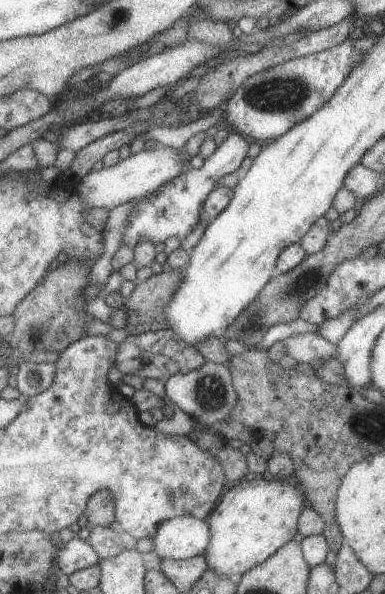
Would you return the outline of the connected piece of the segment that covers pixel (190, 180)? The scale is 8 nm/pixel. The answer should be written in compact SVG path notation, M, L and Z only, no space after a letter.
M229 134L215 148L213 153L203 161L198 169L189 169L180 176L167 181L161 191L152 200L136 199L136 207L131 211L128 225L123 233L122 245L134 247L139 238L149 239L154 244L164 242L170 236L177 236L183 240L185 236L197 225L198 210L205 200L206 194L215 187L216 180L224 174L239 170L239 164L247 156L248 138L242 134Z

